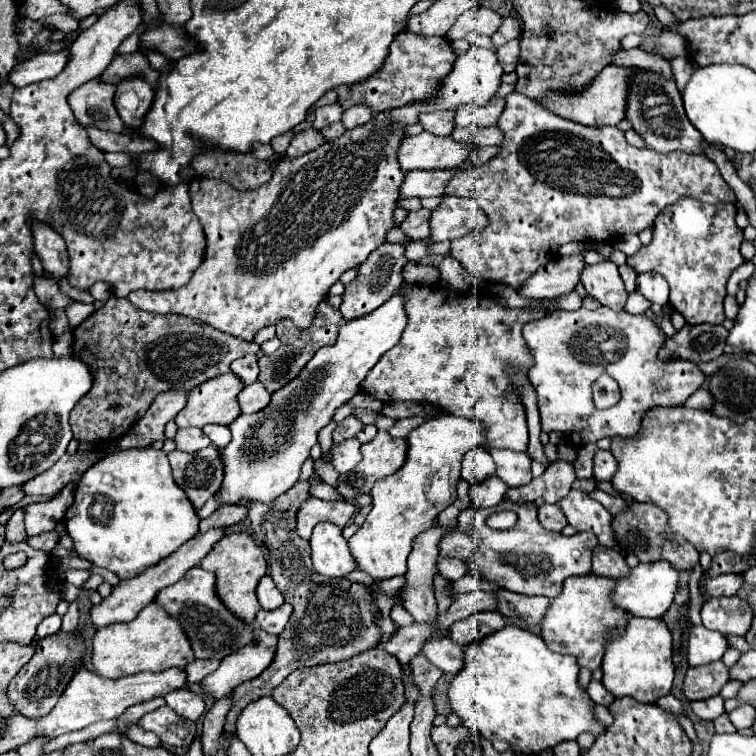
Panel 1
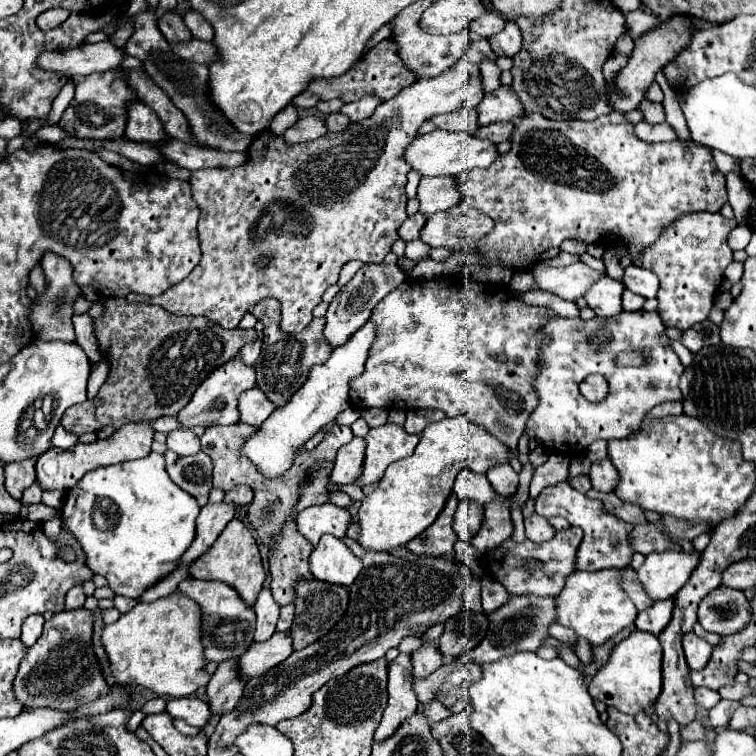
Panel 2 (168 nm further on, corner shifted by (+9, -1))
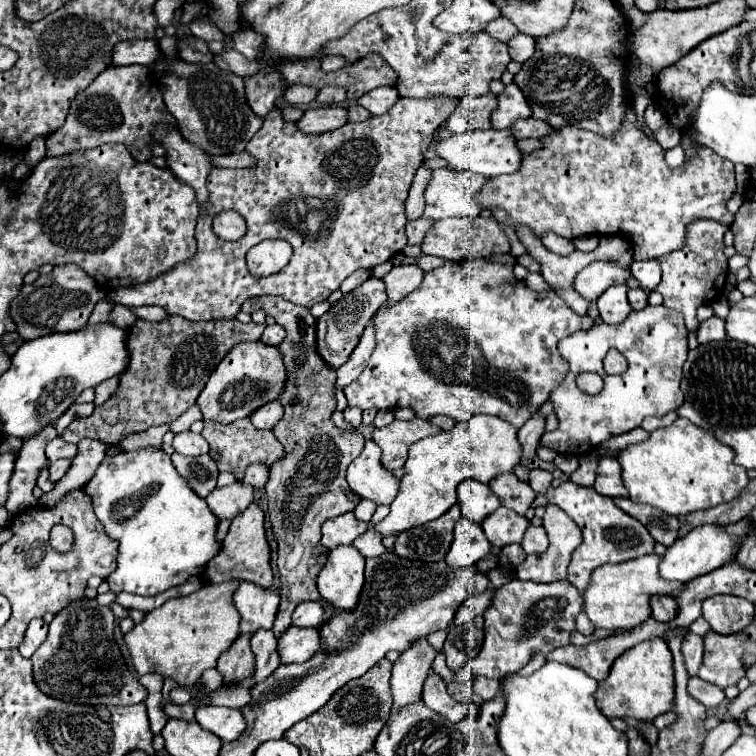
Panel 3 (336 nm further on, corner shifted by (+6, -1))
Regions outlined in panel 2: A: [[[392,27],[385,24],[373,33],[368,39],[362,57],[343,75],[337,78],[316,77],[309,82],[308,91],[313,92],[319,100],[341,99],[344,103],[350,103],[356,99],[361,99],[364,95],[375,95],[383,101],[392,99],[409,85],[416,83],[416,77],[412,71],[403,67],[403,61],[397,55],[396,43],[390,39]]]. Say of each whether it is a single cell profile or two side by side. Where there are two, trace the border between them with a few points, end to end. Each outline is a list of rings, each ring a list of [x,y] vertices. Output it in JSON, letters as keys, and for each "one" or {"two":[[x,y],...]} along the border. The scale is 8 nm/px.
{"A":{"two":[[389,38],[383,38],[362,54]]}}

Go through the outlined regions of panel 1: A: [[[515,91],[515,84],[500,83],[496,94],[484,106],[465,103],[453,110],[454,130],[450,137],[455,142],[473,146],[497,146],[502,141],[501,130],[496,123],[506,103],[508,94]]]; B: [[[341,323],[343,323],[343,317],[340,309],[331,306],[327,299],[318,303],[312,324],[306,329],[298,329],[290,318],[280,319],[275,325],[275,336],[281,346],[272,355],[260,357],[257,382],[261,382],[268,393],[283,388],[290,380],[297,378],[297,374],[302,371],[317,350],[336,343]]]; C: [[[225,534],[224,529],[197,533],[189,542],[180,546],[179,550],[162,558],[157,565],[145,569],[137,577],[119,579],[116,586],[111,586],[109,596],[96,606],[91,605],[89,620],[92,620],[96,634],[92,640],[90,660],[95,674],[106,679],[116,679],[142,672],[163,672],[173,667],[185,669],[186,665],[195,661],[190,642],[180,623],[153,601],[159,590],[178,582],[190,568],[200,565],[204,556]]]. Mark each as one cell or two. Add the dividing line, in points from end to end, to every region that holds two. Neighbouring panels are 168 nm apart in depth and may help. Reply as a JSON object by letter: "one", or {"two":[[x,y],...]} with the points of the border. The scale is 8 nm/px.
{"A":{"two":[[495,125],[474,126],[454,127]]},"B":"one","C":{"two":[[152,603],[148,603],[128,621],[112,623],[96,631]]}}

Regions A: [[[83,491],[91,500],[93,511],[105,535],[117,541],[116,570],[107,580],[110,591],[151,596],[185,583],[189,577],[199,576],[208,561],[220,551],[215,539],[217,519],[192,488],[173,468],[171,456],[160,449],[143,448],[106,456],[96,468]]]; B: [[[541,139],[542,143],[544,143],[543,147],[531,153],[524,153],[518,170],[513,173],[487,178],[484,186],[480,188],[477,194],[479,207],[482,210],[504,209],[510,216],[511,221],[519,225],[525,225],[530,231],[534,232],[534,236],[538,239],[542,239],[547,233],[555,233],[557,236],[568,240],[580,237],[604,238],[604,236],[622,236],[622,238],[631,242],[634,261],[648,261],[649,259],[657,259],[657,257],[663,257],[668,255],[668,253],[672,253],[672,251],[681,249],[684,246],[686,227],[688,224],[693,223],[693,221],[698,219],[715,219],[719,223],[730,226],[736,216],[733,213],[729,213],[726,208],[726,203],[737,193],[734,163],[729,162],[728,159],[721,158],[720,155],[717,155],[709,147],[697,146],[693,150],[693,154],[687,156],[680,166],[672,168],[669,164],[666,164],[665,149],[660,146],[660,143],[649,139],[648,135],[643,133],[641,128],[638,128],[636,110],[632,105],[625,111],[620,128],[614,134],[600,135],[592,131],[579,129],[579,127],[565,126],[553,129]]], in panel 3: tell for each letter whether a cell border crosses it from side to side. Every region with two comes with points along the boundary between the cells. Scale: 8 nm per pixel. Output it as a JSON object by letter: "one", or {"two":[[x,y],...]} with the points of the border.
{"A":"one","B":"one"}

